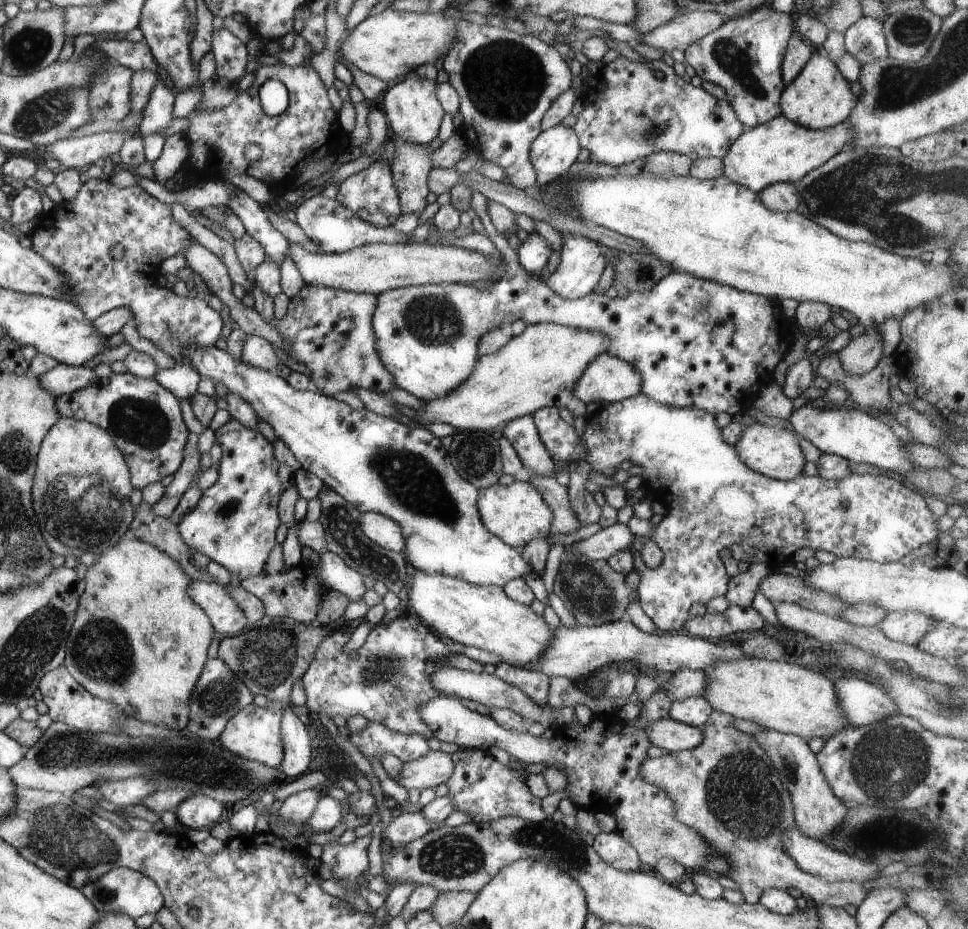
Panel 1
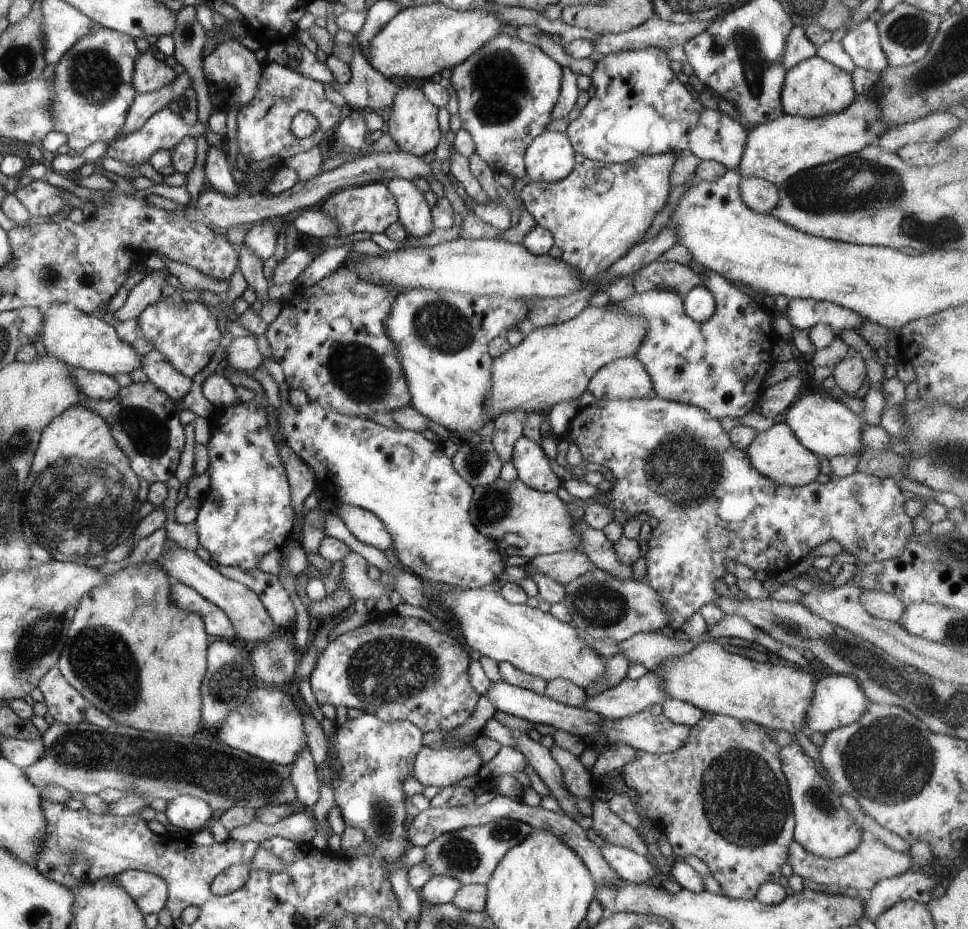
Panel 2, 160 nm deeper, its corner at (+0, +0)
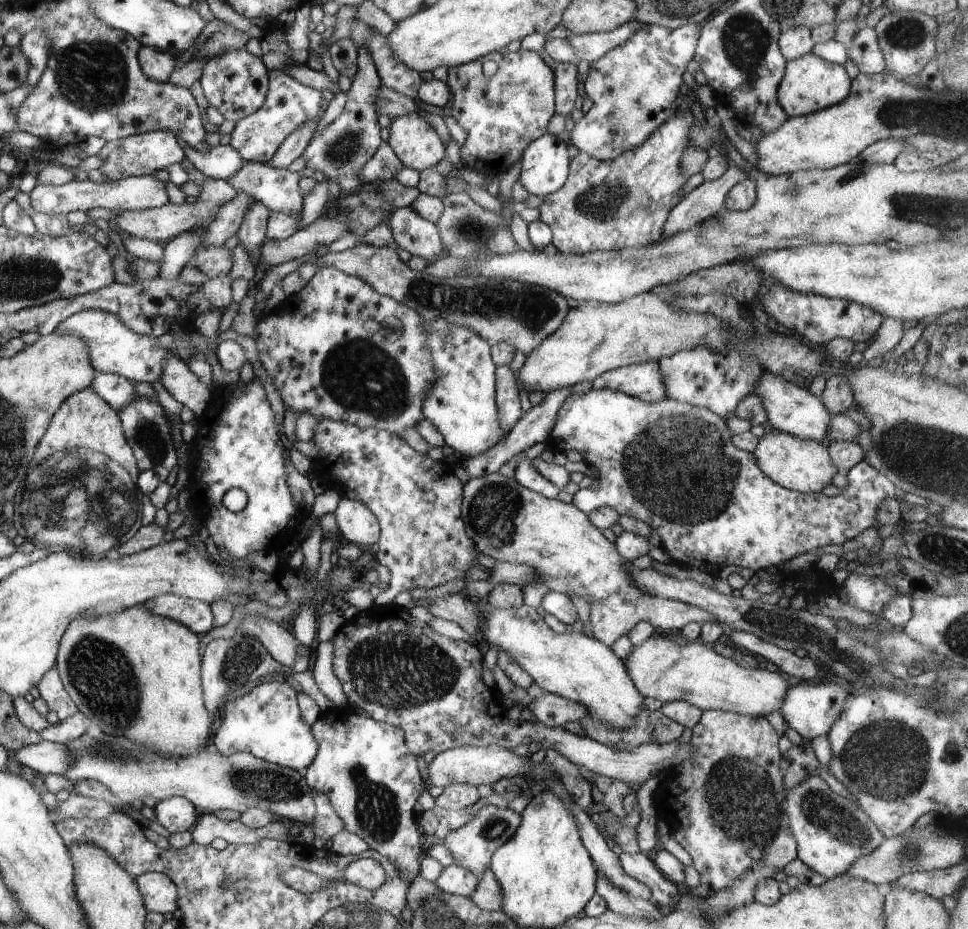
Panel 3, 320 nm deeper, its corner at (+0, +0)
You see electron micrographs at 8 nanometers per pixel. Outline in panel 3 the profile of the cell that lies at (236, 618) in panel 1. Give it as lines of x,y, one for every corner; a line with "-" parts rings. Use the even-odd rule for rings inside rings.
163,594
146,601
144,606
152,614
160,614
164,618
174,619
189,627
194,634
203,634
212,630
214,618
209,603
205,603
188,597
181,597
172,594

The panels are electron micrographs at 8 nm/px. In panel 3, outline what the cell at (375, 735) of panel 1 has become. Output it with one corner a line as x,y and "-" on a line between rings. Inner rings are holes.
338,707
330,709
327,712
320,714
314,724
311,724
311,731
314,738
317,738
319,744
319,751
314,762
305,770
304,778
306,784
309,786
311,792
321,793
325,797
328,797
329,803
336,811
336,814
342,819
345,824
345,829
352,834
357,834
368,843
370,849
378,851
381,855
384,855
388,860
394,861
400,869
401,875
408,879
410,882
414,880
415,876
419,874
419,866
424,856
422,850
422,843
424,834
419,829
417,814
414,811
414,804
418,802
420,793
423,790
423,784
420,777
420,770
418,769
418,761
416,756
410,752
408,745
406,744
405,734
402,729
395,727
394,725
387,723
381,723
370,718
368,715
357,713
354,709
345,709
344,711

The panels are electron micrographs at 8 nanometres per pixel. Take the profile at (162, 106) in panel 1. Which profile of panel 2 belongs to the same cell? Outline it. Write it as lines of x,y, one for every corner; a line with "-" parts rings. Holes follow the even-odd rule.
164,107
150,116
139,129
132,131
127,137
120,137
108,144
105,156
120,160
120,162
137,169
140,165
150,162
149,159
152,158
154,153
171,151
180,145
185,136
192,135
194,138
202,134
205,136
207,128
208,126
203,125
200,121
189,125
185,119
172,112
169,107

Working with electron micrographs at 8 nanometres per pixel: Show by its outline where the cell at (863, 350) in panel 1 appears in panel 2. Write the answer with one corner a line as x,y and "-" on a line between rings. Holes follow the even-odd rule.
860,353
849,359
841,360
834,368
835,385
846,395
862,393
867,382
867,371

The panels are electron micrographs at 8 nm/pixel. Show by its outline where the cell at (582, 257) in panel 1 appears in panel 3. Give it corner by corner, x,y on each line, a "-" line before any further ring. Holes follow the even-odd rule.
687,99
684,103
681,103
681,110
678,109
677,113
672,118
666,119
660,126
658,126
658,128
640,146
637,146
632,150
627,150
626,152
619,154
616,158
605,161
594,158
589,154
579,152
578,155
570,161
569,175
566,182
562,185
562,188
559,188
552,194
547,194
545,197
542,197
544,203
539,207
541,212
539,220
546,223
552,229
552,244
556,246
558,251
570,255
581,255
594,251
619,251
632,247
646,246
650,243
655,243
656,241
661,240
661,234
663,233
666,221
668,220
668,215
674,206
676,206
683,199
683,188
686,186
686,181
688,180
688,177
681,169
681,156
684,149
690,143
691,129
697,122
694,115
690,111
690,103
690,99

